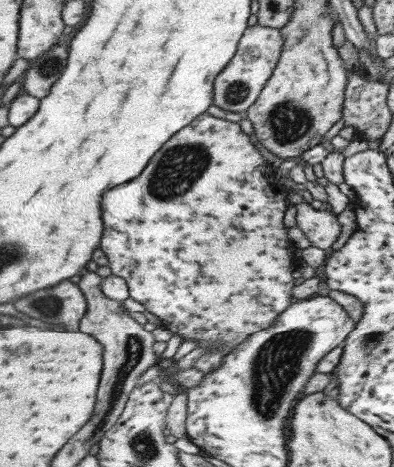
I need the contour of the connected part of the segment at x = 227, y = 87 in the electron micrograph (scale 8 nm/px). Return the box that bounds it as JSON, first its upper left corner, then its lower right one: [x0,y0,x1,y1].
[214,23,284,113]

